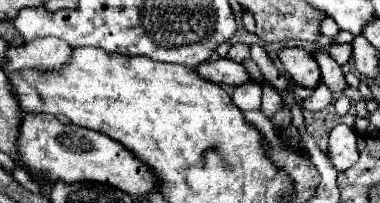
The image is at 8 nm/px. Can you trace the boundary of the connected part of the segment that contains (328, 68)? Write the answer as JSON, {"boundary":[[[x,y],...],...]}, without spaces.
{"boundary":[[[315,52],[315,60],[319,64],[323,82],[327,84],[327,88],[331,92],[343,92],[349,88],[349,84],[345,82],[345,74],[343,74],[341,66],[327,52]]]}

